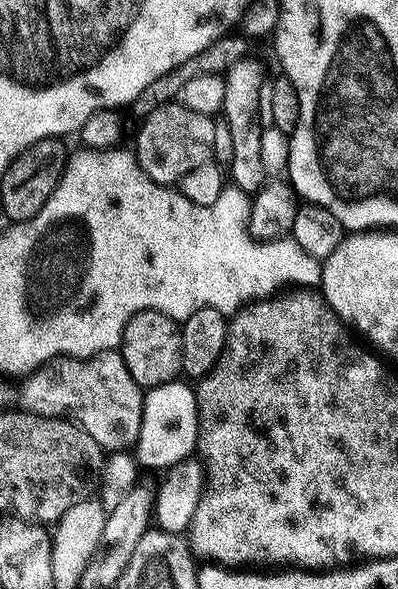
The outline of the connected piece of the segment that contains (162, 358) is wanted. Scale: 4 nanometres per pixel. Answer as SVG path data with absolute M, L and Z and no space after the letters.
M139 311L126 321L126 329L120 338L119 348L130 369L130 377L140 388L167 388L183 372L183 330L181 324L161 311Z

